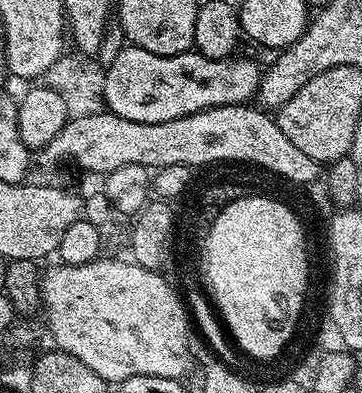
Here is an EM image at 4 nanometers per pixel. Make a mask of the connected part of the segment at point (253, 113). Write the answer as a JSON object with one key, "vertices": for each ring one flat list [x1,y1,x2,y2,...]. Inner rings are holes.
{"vertices":[[250,104,222,105,193,115,185,115,181,119,169,119,169,123,133,123,110,111,87,115,84,118,70,118,67,126,43,149,38,150,37,161,43,165,59,165,62,161,71,160,77,168,84,169,87,173,106,175,117,171,117,167,129,167,129,163,137,163,141,167,156,171,170,164,194,167,196,163,211,161,212,158,238,157,246,166,260,168,271,175,279,170,284,182,292,181,300,187,318,182,321,177,320,162,309,159,305,151,300,151,286,137,285,131,281,131,278,120,270,112,259,107,251,108]]}

